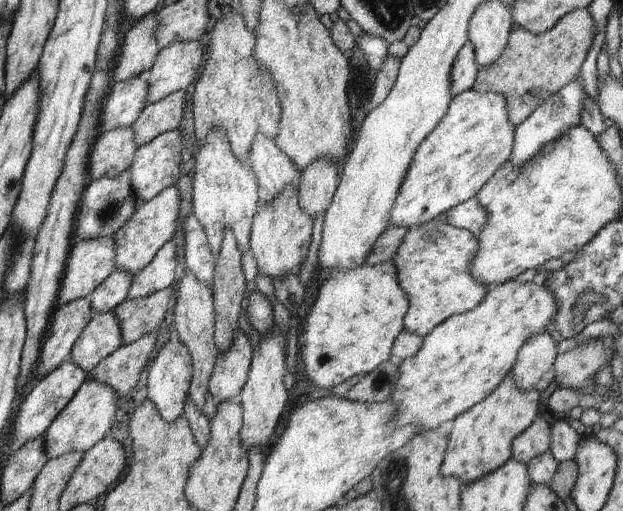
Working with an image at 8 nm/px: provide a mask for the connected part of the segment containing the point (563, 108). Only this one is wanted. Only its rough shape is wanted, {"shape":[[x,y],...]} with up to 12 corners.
{"shape":[[575,80],[519,126],[509,161],[520,167],[544,144],[581,125]]}

